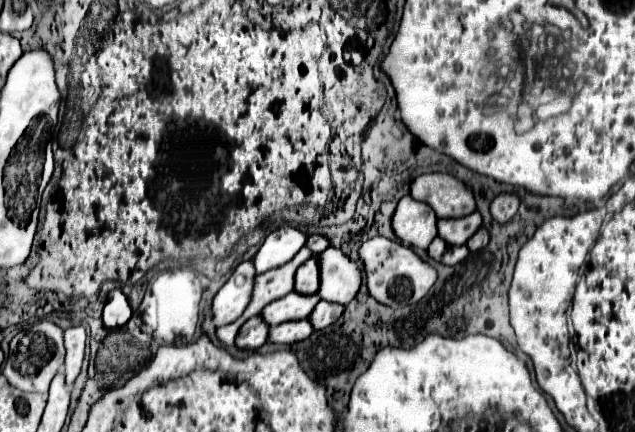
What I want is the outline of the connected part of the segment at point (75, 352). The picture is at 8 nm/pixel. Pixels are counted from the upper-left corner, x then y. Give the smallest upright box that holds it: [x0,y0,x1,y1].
[64,326,86,388]

